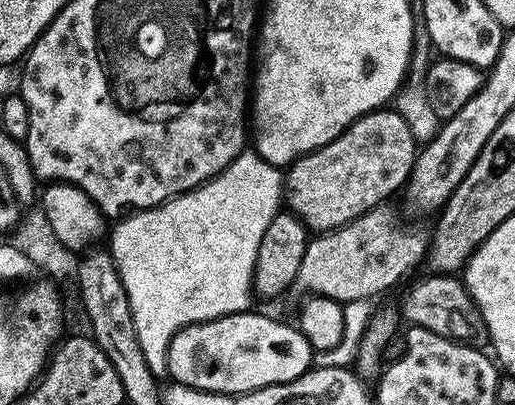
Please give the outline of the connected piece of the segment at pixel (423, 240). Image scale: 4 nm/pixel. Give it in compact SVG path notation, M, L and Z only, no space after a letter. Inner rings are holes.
M379 205L331 231L315 234L304 249L297 286L310 295L345 300L346 290L354 299L370 299L394 287L414 266L425 260L430 235L414 223L405 223L391 205Z

